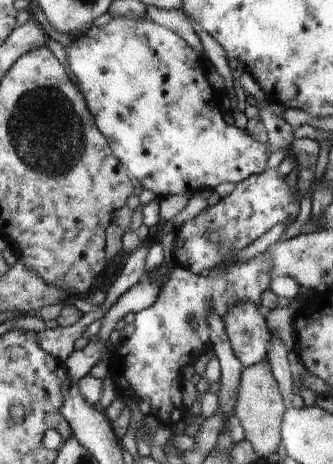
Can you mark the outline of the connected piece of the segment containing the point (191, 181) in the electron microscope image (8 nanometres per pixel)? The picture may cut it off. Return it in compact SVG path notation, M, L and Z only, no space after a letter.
M113 17L107 25L90 29L85 34L81 34L79 38L73 40L71 46L66 50L66 59L67 66L79 80L82 95L85 97L86 103L94 116L95 124L98 125L101 134L106 136L118 159L127 165L127 170L131 172L131 176L135 177L138 188L146 188L156 194L157 197L163 198L169 196L169 194L191 194L191 190L201 190L201 188L214 189L221 182L241 183L242 180L249 178L251 175L258 175L266 171L267 162L272 153L270 144L268 142L258 142L249 136L247 132L243 132L237 125L229 126L229 124L225 124L219 108L211 106L213 90L211 90L211 86L209 86L209 82L205 78L205 72L203 72L203 66L199 62L197 51L191 48L186 43L186 40L183 40L183 37L180 37L178 33L173 32L171 29L158 25L153 21L134 22L133 19Z

